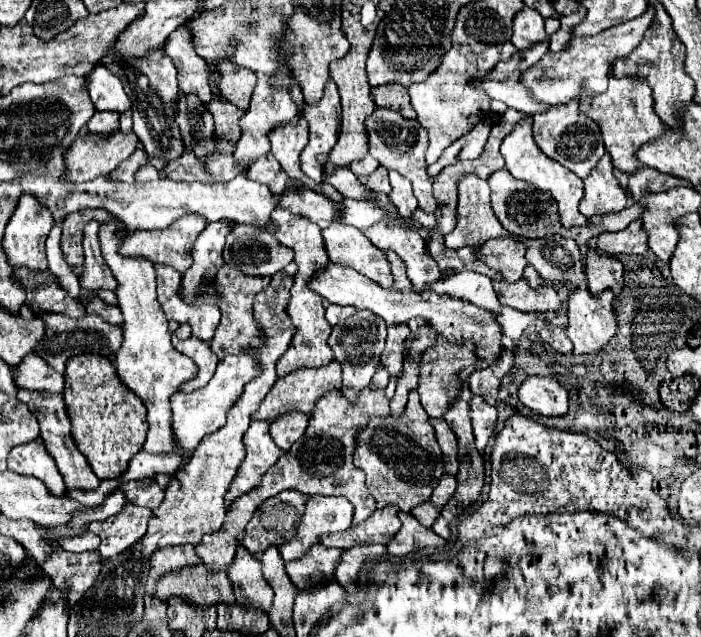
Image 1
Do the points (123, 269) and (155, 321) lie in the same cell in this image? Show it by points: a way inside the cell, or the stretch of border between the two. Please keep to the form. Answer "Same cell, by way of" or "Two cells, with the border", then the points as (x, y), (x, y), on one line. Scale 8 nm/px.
Same cell, by way of (143, 301)

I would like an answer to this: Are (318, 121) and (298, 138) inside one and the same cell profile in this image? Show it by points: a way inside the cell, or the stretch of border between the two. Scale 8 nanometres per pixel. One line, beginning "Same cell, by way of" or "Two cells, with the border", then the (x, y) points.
Two cells, with the border (303, 113), (308, 121), (309, 142), (299, 157), (301, 169), (316, 184), (321, 184), (323, 181)

